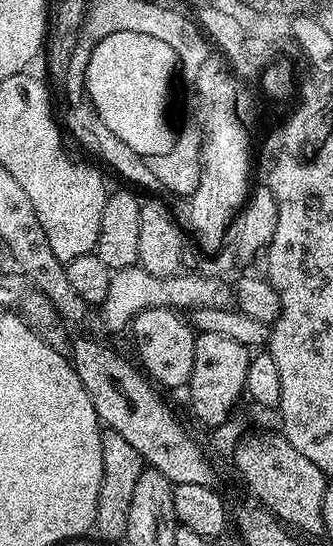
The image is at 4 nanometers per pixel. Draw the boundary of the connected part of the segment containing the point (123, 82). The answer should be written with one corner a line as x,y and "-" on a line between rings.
132,31
109,34
101,38
91,49
87,60
87,73
83,75
85,96
92,109
113,130
125,146
137,150
143,157
169,154
175,149
176,133
167,125
167,91
171,88
171,75
175,72
177,57
175,51
166,42
153,38
150,34
137,34

